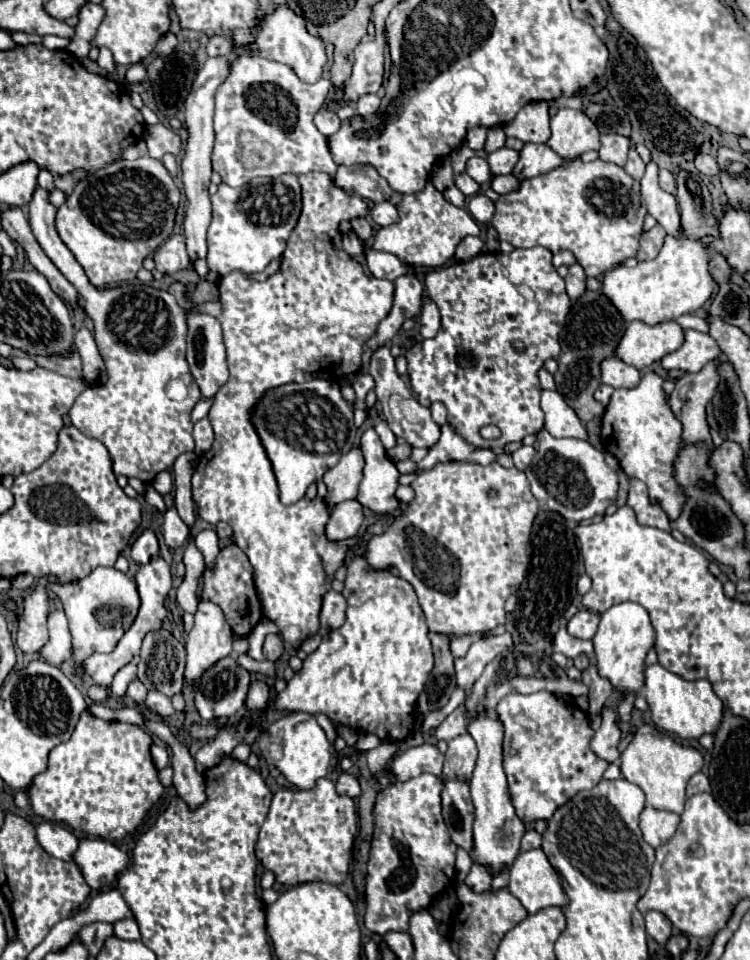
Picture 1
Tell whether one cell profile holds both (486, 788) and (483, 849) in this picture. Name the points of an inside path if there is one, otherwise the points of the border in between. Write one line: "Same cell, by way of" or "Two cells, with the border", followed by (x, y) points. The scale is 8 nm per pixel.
Same cell, by way of (495, 819), (488, 831)

